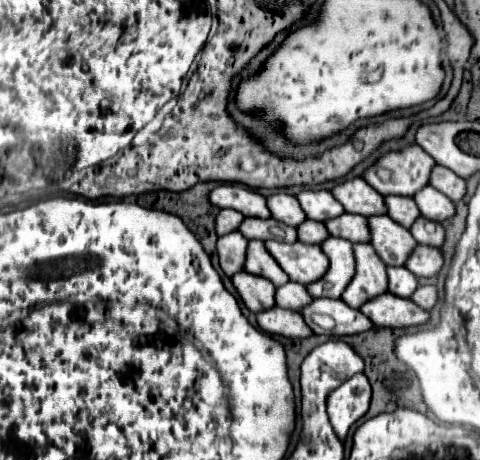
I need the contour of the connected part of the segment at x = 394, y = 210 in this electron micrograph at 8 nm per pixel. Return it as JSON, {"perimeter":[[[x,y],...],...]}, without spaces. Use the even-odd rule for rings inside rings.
{"perimeter":[[[388,196],[384,198],[388,206],[388,216],[402,224],[404,228],[410,228],[414,220],[420,216],[420,210],[416,208],[414,198],[400,198],[400,196]]]}

